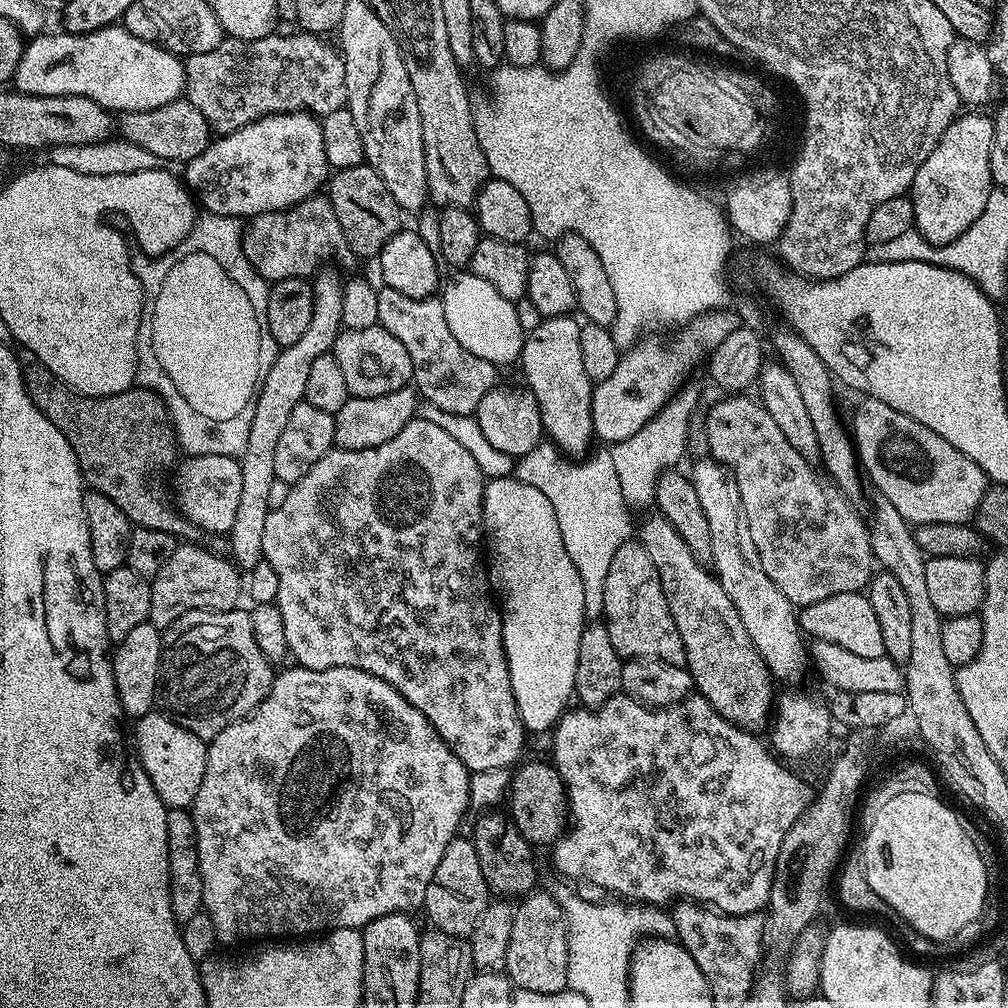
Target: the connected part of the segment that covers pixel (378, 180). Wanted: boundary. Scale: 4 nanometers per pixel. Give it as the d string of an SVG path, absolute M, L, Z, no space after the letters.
M366 162L333 171L326 184L326 195L338 218L343 243L348 243L349 250L356 256L379 257L389 238L401 231L400 209L382 178Z

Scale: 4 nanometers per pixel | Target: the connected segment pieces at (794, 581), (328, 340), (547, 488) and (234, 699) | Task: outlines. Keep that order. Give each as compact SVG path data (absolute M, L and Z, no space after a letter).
M728 394L723 398L725 400L718 401L704 420L704 436L712 451L709 452L711 459L725 464L732 472L734 482L738 482L742 528L747 543L752 543L756 551L754 560L758 567L797 609L822 602L822 598L834 594L867 589L874 575L874 557L868 525L852 509L853 501L790 446L759 399L752 397L751 400L748 394Z
M321 270L311 281L314 310L310 314L310 323L302 338L290 346L280 348L274 362L260 387L258 400L253 406L250 422L250 438L246 438L246 450L238 459L242 470L242 498L238 502L238 515L234 517L232 531L227 533L226 540L232 543L231 559L237 569L250 570L263 560L262 530L266 530L266 518L272 500L272 484L277 483L274 474L274 446L278 446L278 437L290 419L290 410L304 399L306 377L314 358L331 352L337 336L342 331L342 276L336 272Z
M424 402L419 405L418 416L446 430L446 434L450 434L467 453L472 454L485 478L512 476L514 472L515 479L521 480L525 489L546 494L547 501L554 508L554 518L558 518L562 546L566 546L566 554L570 554L570 562L574 562L574 570L578 570L578 578L582 578L584 615L588 618L603 617L606 574L610 574L610 562L634 532L634 522L632 526L632 518L628 514L630 507L623 500L622 486L609 457L602 454L573 458L561 452L555 444L541 442L515 461L515 472L512 470L514 457L489 443L475 415L446 414L446 410L438 410L438 406Z
M190 610L163 629L164 645L160 655L158 704L178 726L190 730L202 741L212 740L226 726L249 716L266 698L274 679L273 665L254 642L252 617L247 611L212 612Z

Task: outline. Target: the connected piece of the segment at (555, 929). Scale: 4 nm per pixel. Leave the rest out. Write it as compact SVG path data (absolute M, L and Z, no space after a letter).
M533 890L519 897L515 905L510 950L506 950L506 975L516 988L554 994L568 988L568 923L555 895L540 891Z

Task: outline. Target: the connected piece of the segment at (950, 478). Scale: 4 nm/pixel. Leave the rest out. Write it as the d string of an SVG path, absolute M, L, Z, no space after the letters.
M864 398L861 400L864 400L864 401L862 401L861 404L857 406L856 413L854 413L852 416L852 424L850 422L850 433L851 433L851 438L855 443L856 455L859 457L859 467L862 469L863 475L865 477L867 477L868 480L869 480L869 478L872 479L873 486L877 488L875 491L877 493L879 493L879 495L885 496L888 499L888 501L890 502L890 506L894 506L894 510L898 510L898 514L902 514L902 518L904 520L907 520L908 523L913 526L918 525L918 524L933 524L934 522L946 522L947 524L969 523L969 521L971 521L973 519L973 517L975 517L976 507L978 506L978 502L982 502L982 494L990 486L990 481L989 481L988 477L985 476L983 470L980 469L979 466L977 466L976 463L973 462L973 460L971 460L970 458L966 458L966 454L962 454L962 450L958 450L954 446L950 446L950 442L946 438L942 438L938 434L934 434L934 430L930 430L926 426L922 426L922 422L918 422L914 418L910 418L906 414L902 414L900 412L900 409L896 408L889 401L887 401L887 400L873 400L871 398Z

